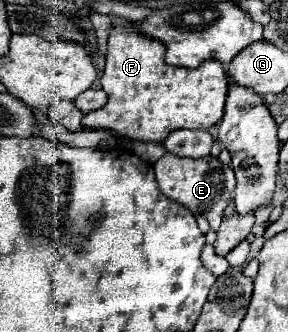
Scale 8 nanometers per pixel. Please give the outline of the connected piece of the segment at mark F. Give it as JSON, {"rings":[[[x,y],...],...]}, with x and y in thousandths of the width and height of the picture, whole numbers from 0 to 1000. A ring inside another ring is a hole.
{"rings":[[[424,54],[396,66],[375,120],[368,211],[347,241],[375,307],[361,325],[299,343],[285,373],[319,392],[389,392],[479,428],[569,428],[590,398],[632,386],[722,392],[764,367],[792,283],[792,229],[771,193],[715,181],[681,211],[583,199],[563,133],[514,108],[479,108]]]}

